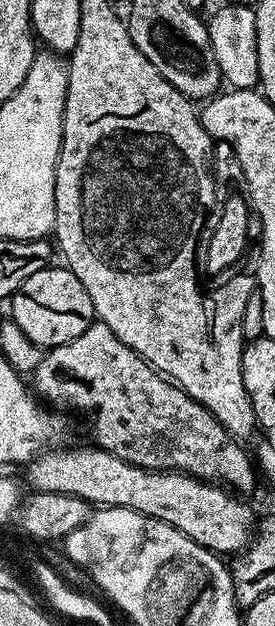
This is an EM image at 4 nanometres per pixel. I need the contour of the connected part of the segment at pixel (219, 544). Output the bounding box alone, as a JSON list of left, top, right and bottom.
[26,447,254,555]

